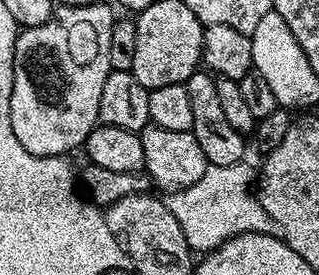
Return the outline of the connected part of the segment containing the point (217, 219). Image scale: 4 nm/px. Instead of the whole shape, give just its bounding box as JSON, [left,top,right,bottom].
[188,161,276,252]

